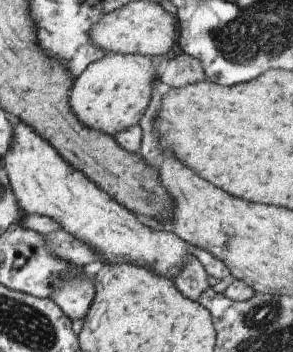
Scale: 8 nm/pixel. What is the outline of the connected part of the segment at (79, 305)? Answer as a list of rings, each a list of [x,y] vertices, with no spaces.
[[[74,267],[73,272],[71,272],[70,269],[66,269],[62,278],[63,281],[61,285],[57,287],[54,287],[54,282],[52,282],[53,293],[50,299],[71,321],[75,319],[84,319],[95,296],[95,287],[93,286],[92,277],[88,276],[82,267]]]

